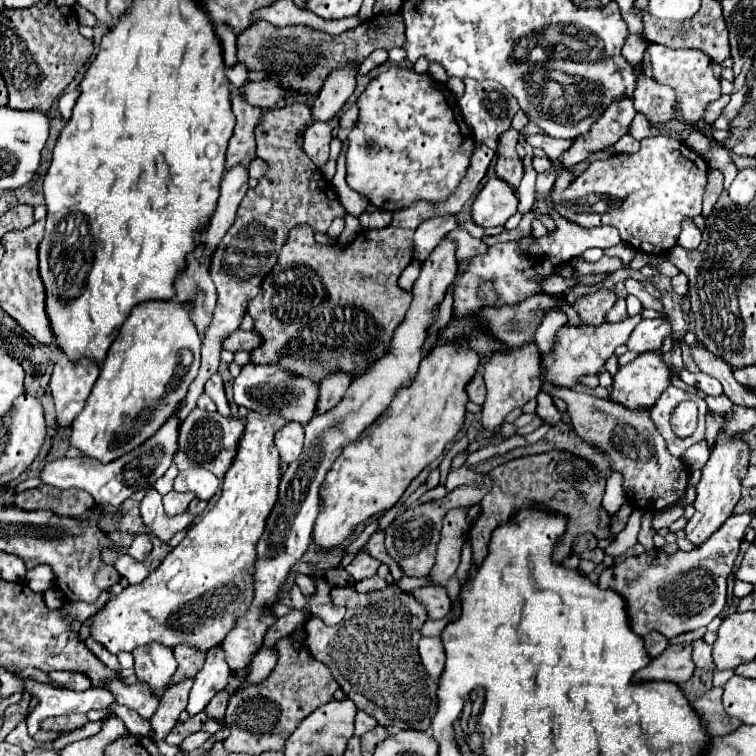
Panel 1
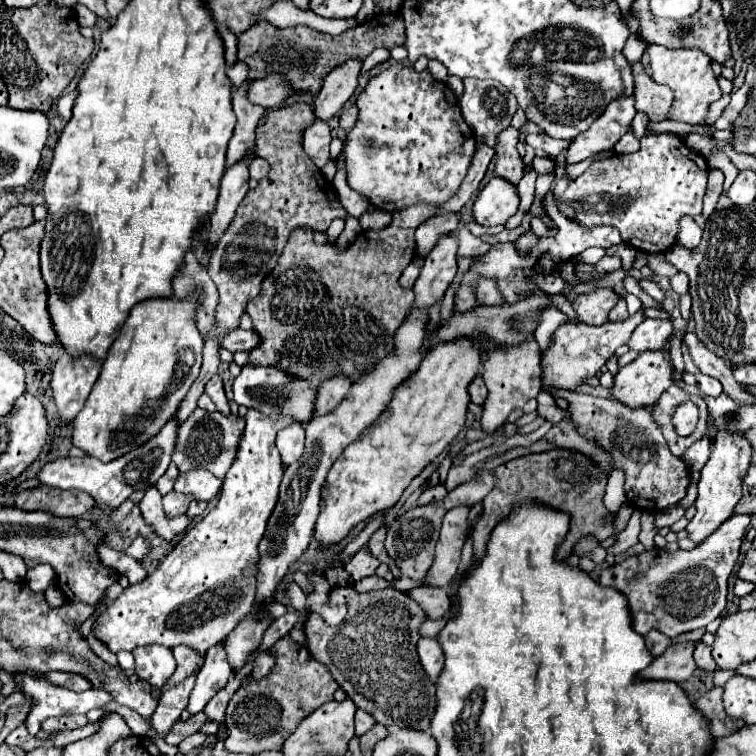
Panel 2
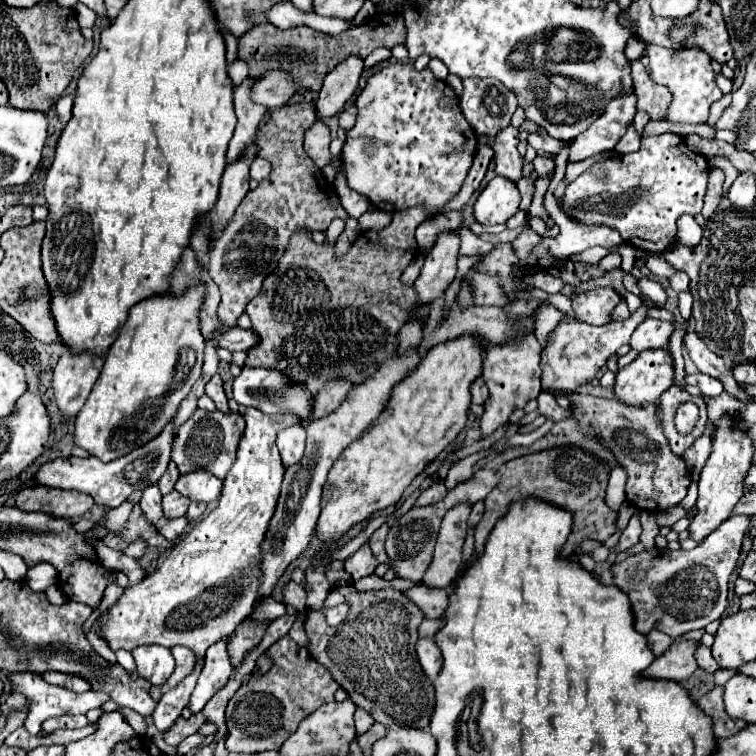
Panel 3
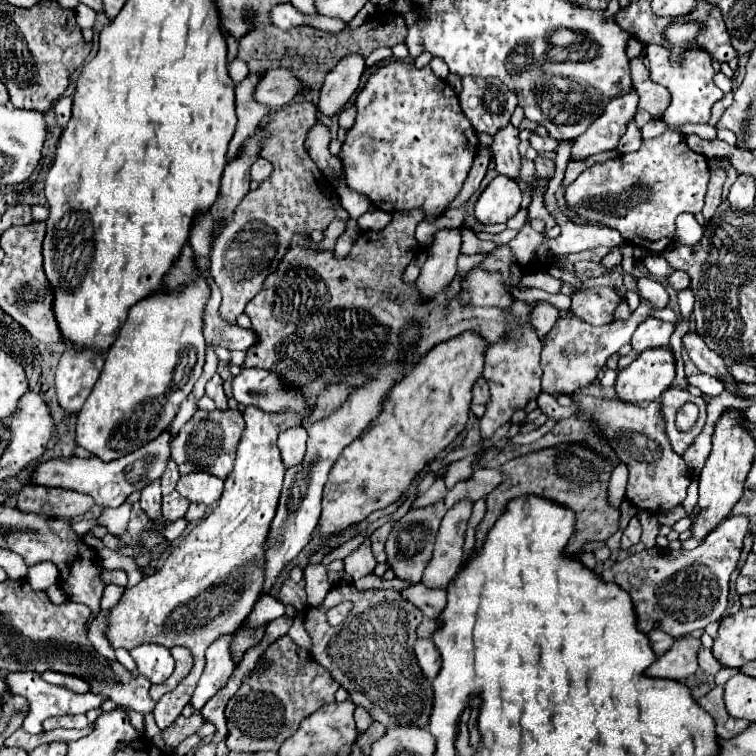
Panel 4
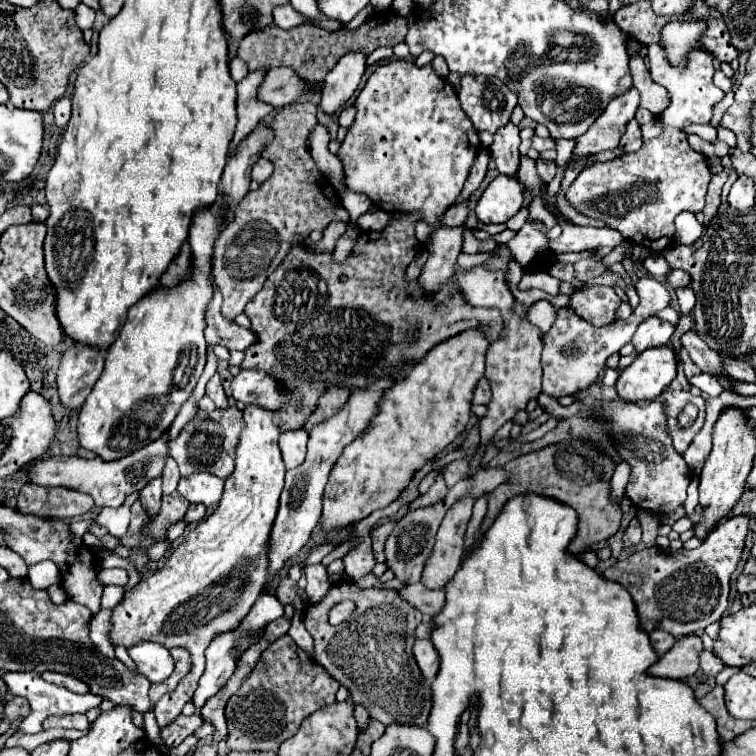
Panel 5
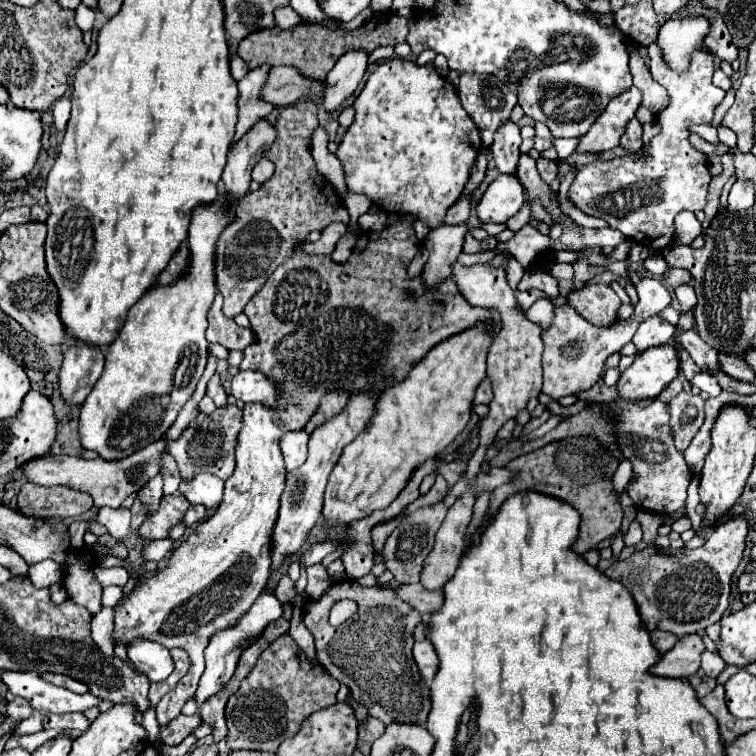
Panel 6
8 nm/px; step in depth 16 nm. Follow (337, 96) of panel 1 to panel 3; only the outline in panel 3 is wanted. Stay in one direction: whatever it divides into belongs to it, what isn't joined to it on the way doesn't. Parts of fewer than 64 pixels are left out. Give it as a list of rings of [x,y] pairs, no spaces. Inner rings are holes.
[[[350,56],[324,78],[324,86],[314,104],[318,118],[330,118],[344,108],[344,104],[350,100],[358,86],[362,64],[364,64],[362,58]]]

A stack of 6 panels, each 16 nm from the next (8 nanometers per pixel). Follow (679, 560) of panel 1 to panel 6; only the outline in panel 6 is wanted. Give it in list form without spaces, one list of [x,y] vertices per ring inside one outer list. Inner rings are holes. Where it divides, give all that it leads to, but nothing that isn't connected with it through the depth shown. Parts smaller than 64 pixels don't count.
[[[736,516],[718,524],[706,538],[704,546],[696,550],[672,550],[650,546],[634,552],[630,558],[612,564],[604,574],[612,580],[620,580],[632,594],[642,626],[652,630],[666,630],[678,638],[704,630],[718,622],[728,608],[730,580],[738,568],[748,534],[748,520]]]

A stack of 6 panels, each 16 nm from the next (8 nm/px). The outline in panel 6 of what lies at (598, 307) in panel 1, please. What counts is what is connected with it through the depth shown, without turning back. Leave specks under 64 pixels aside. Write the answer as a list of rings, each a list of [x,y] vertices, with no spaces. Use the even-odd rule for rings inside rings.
[[[594,284],[582,290],[570,292],[570,306],[594,326],[610,326],[616,322],[616,312],[620,308],[620,298],[610,286]]]

